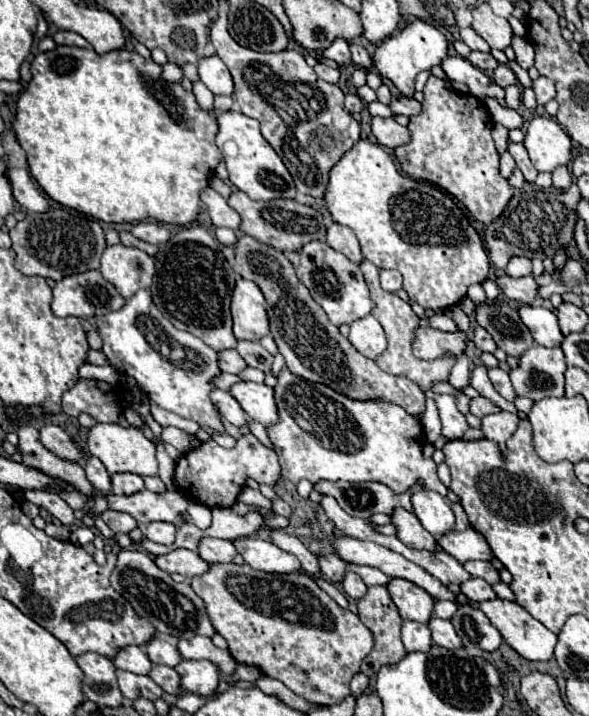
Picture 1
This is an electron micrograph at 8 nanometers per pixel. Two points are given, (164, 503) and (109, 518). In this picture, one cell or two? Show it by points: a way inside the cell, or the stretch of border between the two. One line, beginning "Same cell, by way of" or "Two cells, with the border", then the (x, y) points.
Two cells, with the border (110, 508), (112, 508), (114, 511), (129, 513), (132, 517), (134, 517), (134, 519), (136, 519), (136, 521), (138, 521), (140, 527)

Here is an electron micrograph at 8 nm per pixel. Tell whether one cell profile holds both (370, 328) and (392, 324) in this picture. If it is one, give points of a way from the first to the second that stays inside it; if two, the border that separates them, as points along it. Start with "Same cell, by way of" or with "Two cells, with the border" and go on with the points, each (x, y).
Two cells, with the border (371, 314), (382, 325), (387, 339), (386, 350), (381, 355), (378, 355), (375, 360)

